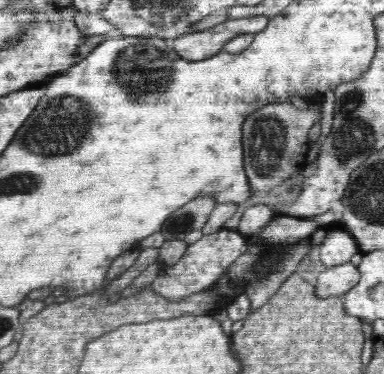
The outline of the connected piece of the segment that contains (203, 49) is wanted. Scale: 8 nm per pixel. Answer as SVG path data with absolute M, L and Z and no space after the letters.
M245 17L227 19L221 24L199 32L187 32L174 39L176 55L189 62L211 58L223 51L224 44L240 34L257 34L261 32L270 17Z

